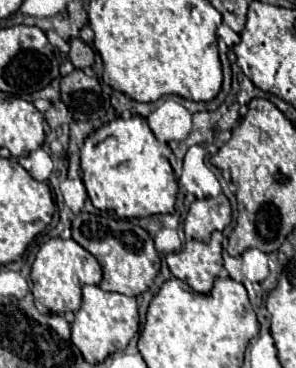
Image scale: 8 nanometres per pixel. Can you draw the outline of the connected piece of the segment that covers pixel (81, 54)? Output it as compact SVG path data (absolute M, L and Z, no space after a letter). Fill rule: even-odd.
M79 38L69 40L71 50L69 50L69 60L75 68L83 70L83 68L91 68L93 66L93 50Z

